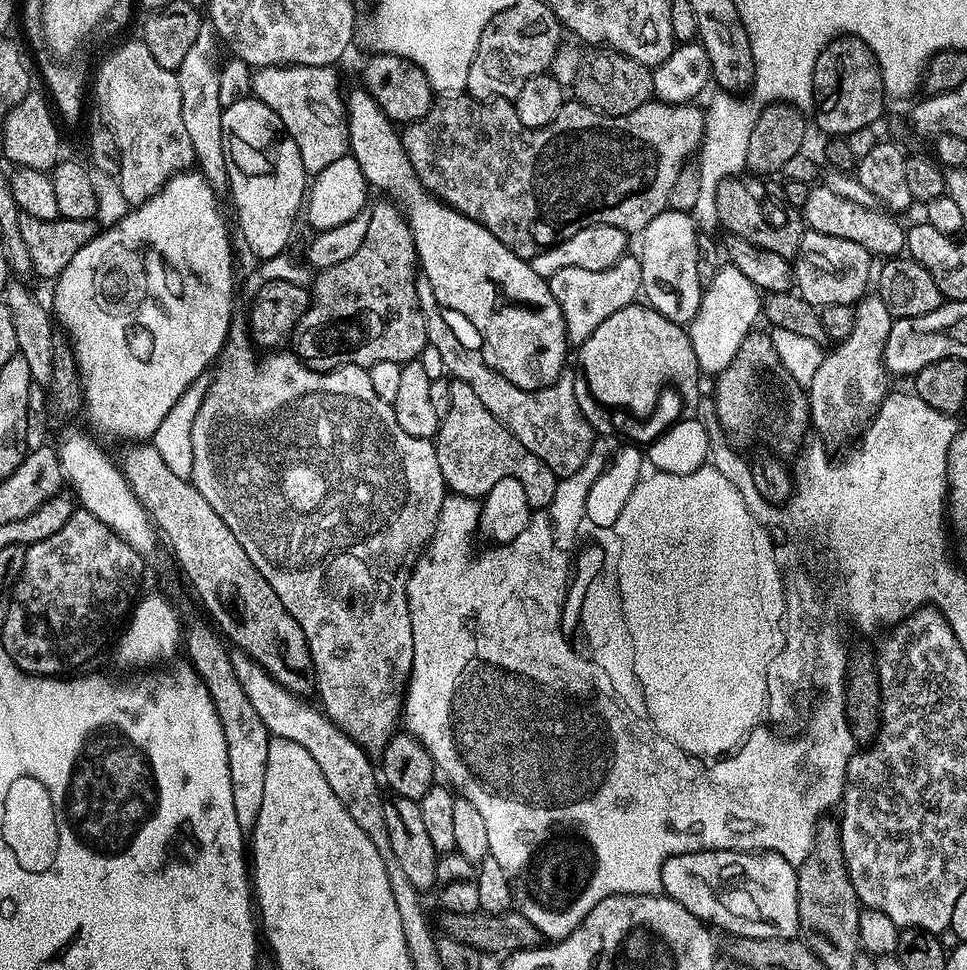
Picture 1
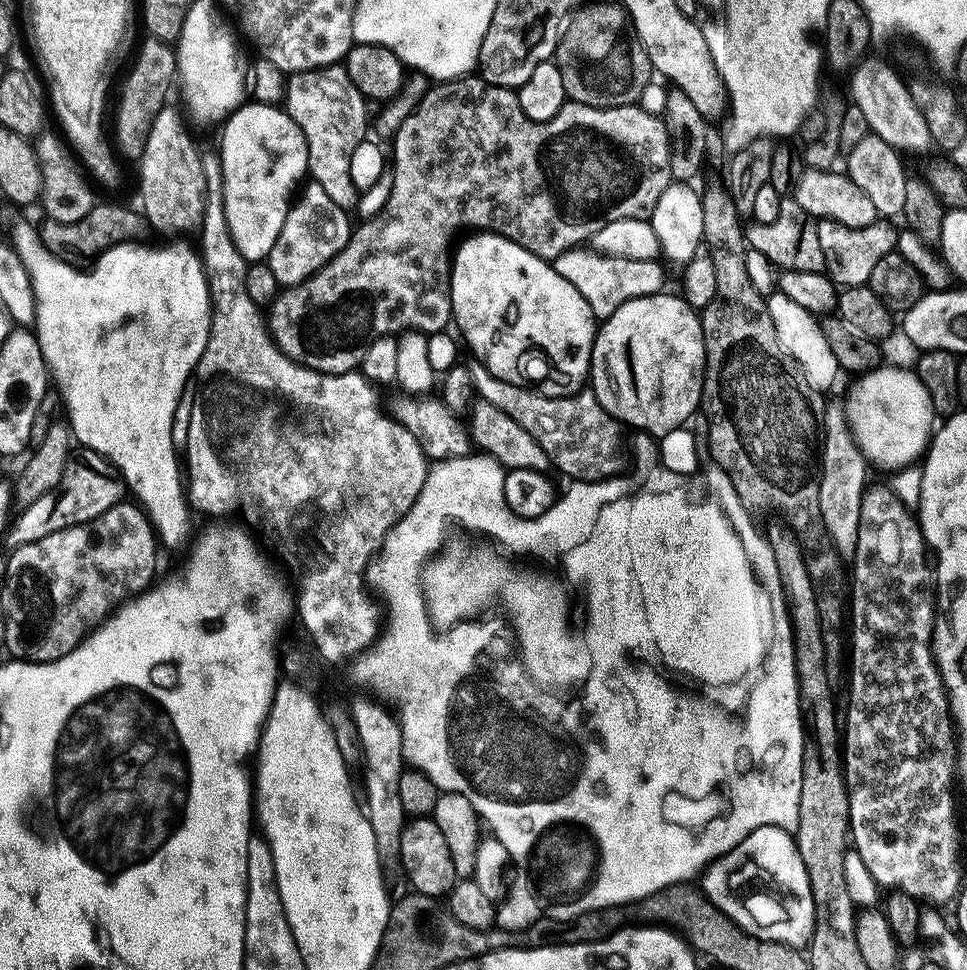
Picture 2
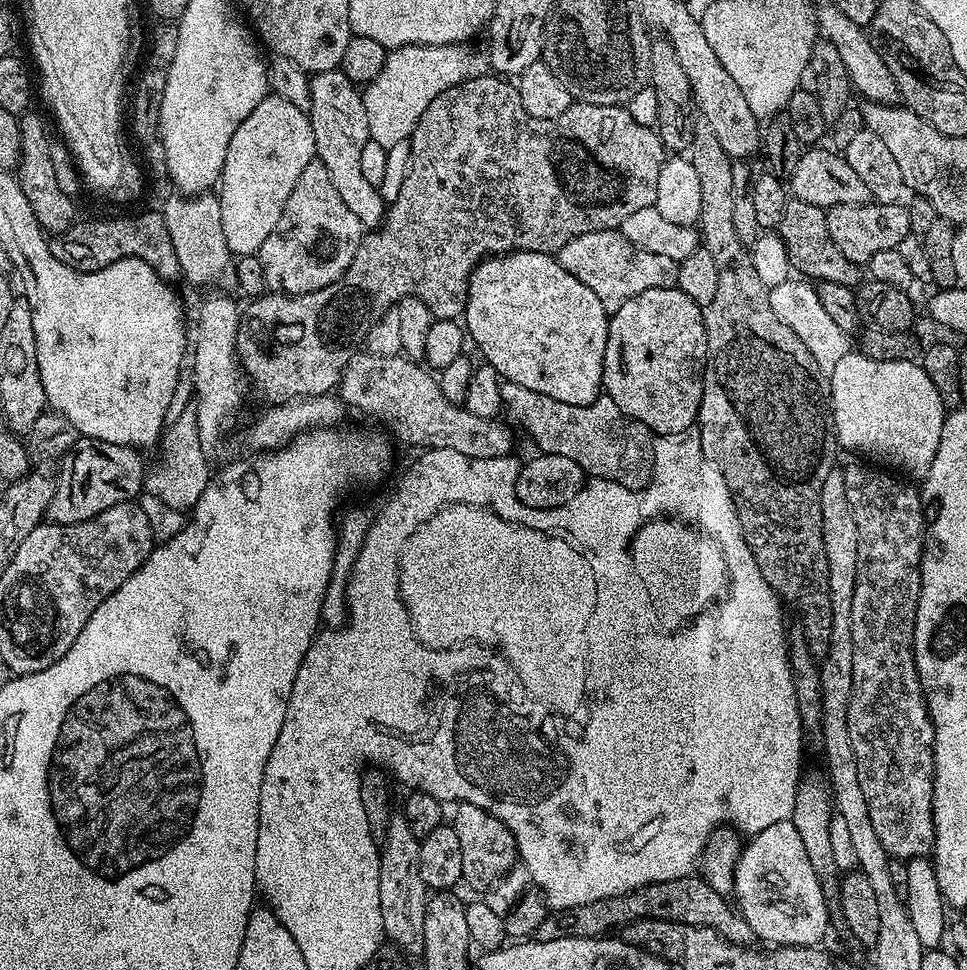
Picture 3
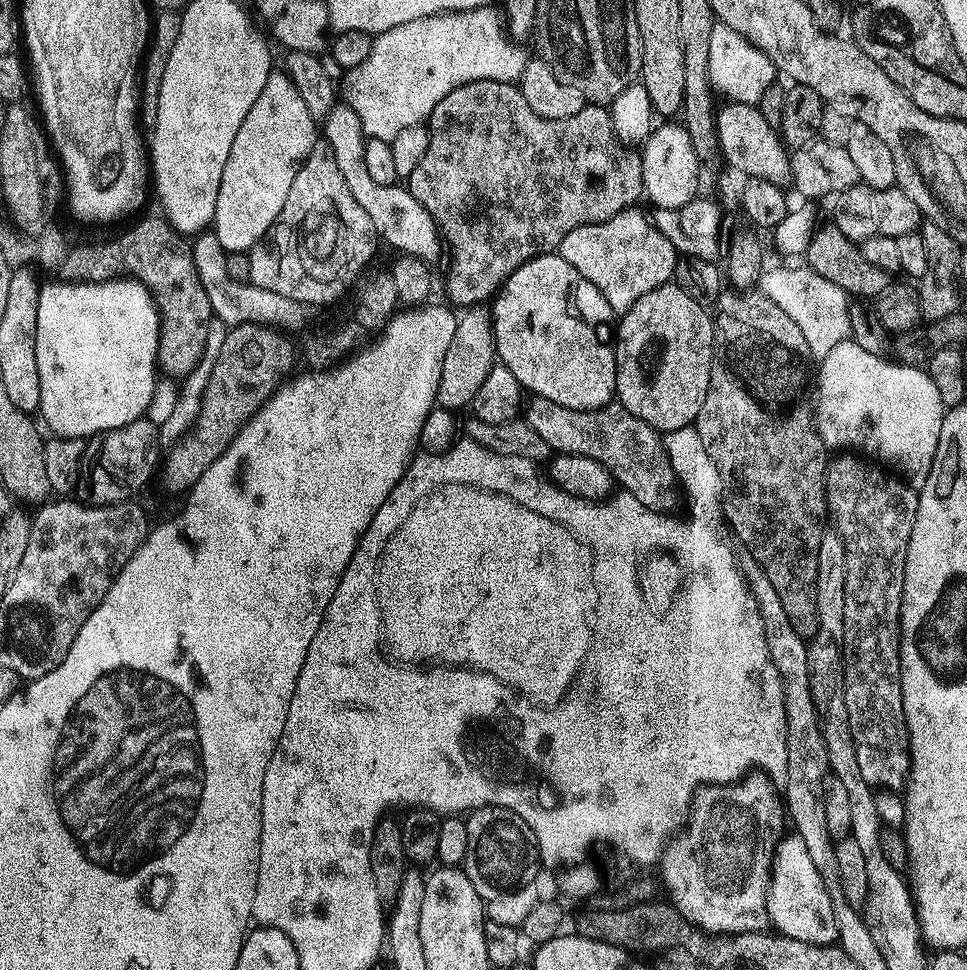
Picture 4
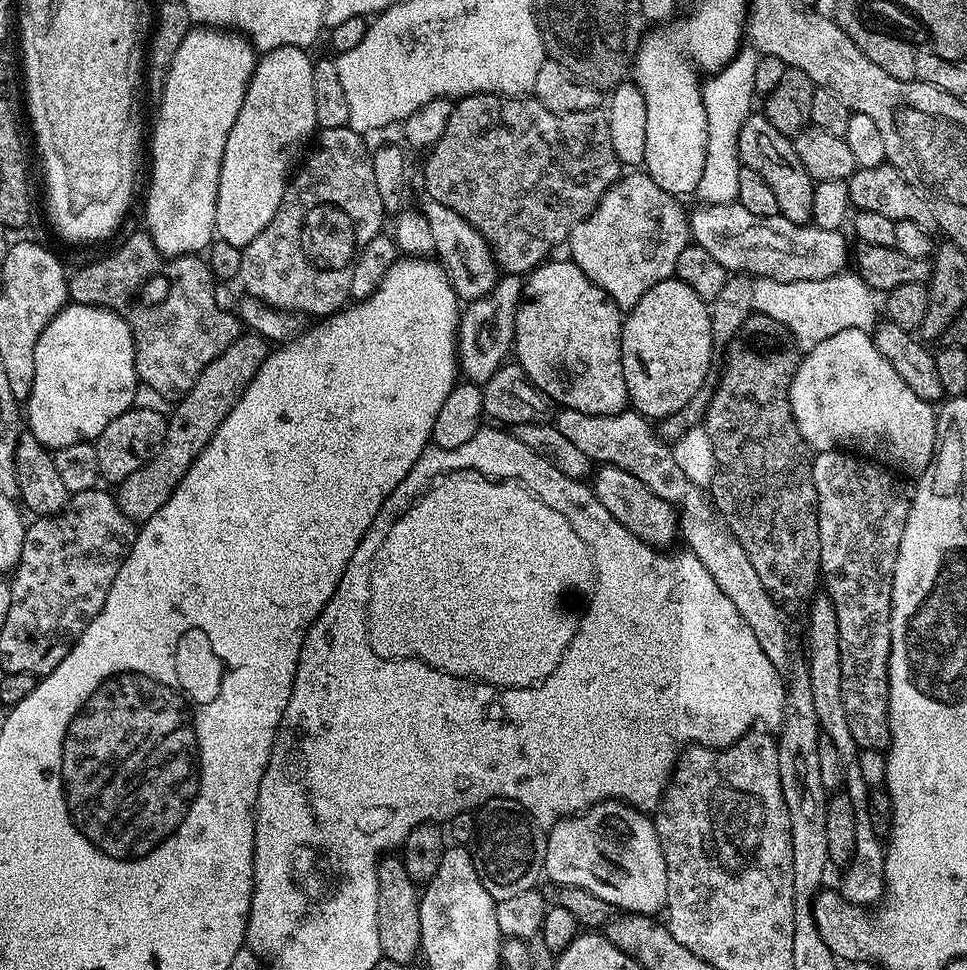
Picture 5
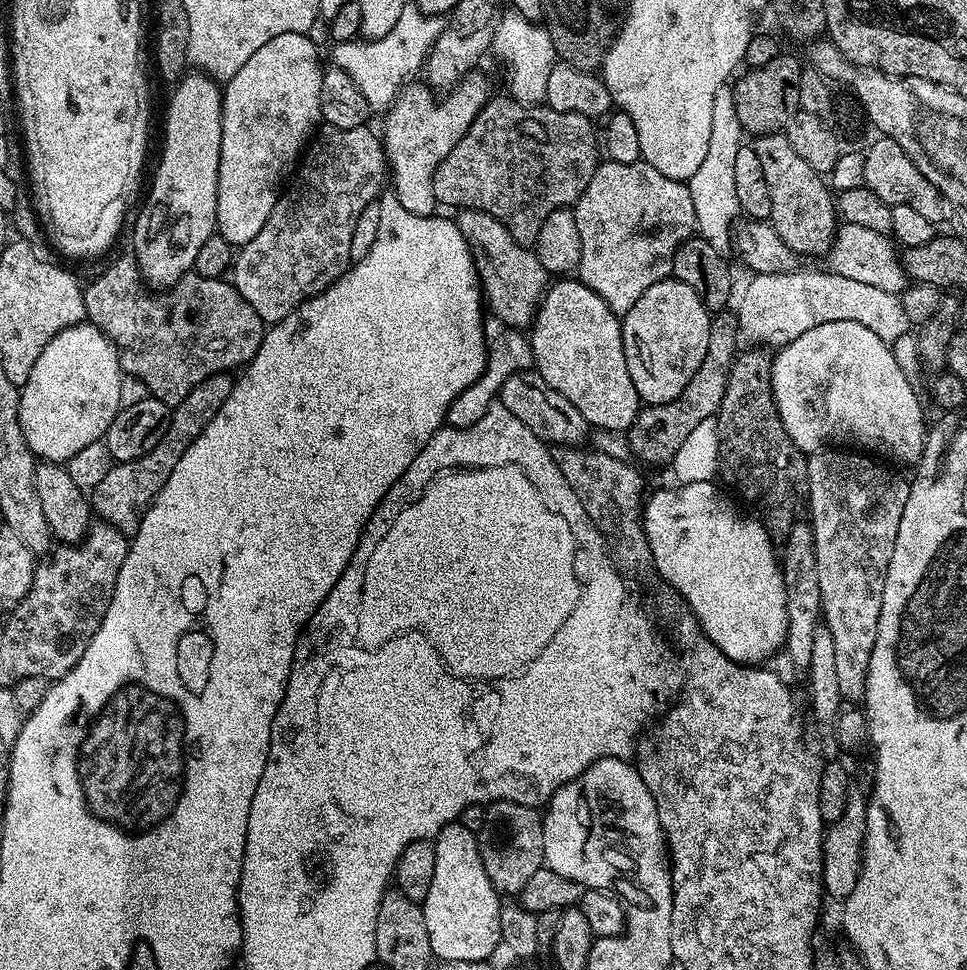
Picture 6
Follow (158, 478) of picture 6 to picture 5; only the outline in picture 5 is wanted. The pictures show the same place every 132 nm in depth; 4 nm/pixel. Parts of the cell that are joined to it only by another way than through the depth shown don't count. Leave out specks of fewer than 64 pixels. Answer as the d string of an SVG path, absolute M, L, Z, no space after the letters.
M248 330L230 342L230 346L226 346L226 350L218 354L218 358L214 358L214 362L210 362L202 374L198 374L198 382L194 382L191 390L175 401L167 417L168 429L159 452L115 489L116 501L126 518L143 522L166 506L170 494L174 494L190 466L199 458L200 451L207 446L210 438L214 438L218 426L222 426L240 395L247 390L248 383L258 374L269 351L269 341Z

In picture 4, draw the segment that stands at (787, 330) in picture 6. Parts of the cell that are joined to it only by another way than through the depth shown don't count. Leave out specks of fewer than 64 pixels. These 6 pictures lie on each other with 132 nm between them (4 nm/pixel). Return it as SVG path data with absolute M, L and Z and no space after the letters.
M772 268L760 275L759 291L770 302L782 306L790 319L802 330L802 338L806 338L809 357L819 362L838 346L838 342L849 339L850 330L850 297L842 290L842 286L836 286L834 282L824 278L812 268Z

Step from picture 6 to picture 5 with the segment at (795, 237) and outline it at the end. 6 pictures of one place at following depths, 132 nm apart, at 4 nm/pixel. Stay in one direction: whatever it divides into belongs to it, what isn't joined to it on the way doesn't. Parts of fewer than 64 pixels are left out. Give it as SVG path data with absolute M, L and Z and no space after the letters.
M753 114L742 126L738 134L738 150L740 163L750 170L758 170L762 178L774 190L774 199L778 202L781 216L790 218L795 224L808 224L812 218L812 190L814 181L806 174L806 166L798 162L798 154L794 150L792 140L782 135L762 114Z

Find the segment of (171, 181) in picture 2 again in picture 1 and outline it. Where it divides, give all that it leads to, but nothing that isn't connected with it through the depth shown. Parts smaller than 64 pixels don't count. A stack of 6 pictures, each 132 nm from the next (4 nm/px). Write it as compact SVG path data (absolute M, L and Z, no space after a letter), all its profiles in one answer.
M136 38L129 44L124 44L121 48L116 48L104 61L100 64L100 69L96 72L96 100L100 103L100 112L104 115L103 123L111 129L113 135L116 136L116 151L119 155L121 170L121 188L122 194L125 195L126 202L129 206L137 204L145 204L153 194L159 192L164 187L164 183L172 176L176 176L179 172L191 169L193 167L196 155L194 154L194 146L190 146L190 137L186 134L186 125L182 123L182 90L178 86L178 78L175 72L168 72L162 66L158 66L158 62L154 62L154 54L150 54L150 50L144 44L143 39Z

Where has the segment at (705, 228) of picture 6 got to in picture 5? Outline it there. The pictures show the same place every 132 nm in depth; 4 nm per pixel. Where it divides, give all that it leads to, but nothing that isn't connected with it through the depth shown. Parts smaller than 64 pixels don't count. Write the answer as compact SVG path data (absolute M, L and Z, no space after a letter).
M741 50L733 56L730 63L725 64L723 68L703 81L702 95L706 110L706 166L702 166L702 178L698 182L695 195L701 196L704 204L731 204L738 194L738 174L742 167L738 150L738 134L744 123L748 121L748 117L754 112L752 100L754 101L754 66L757 59L755 51Z

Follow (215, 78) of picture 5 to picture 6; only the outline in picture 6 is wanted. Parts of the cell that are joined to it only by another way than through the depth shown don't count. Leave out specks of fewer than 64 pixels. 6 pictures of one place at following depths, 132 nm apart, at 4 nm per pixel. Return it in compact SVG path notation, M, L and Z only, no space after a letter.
M192 74L196 76L185 75L179 83L171 90L172 101L168 104L168 117L164 120L164 149L160 152L160 165L156 168L156 177L152 180L152 189L148 192L148 201L144 204L144 209L140 212L140 217L136 220L136 229L132 232L132 244L136 263L140 268L141 279L145 285L154 290L163 290L171 288L184 275L187 275L193 269L194 258L198 258L198 249L206 238L214 234L216 228L216 191L218 190L218 170L220 169L220 147L222 146L222 88L217 81L213 80L207 74Z

